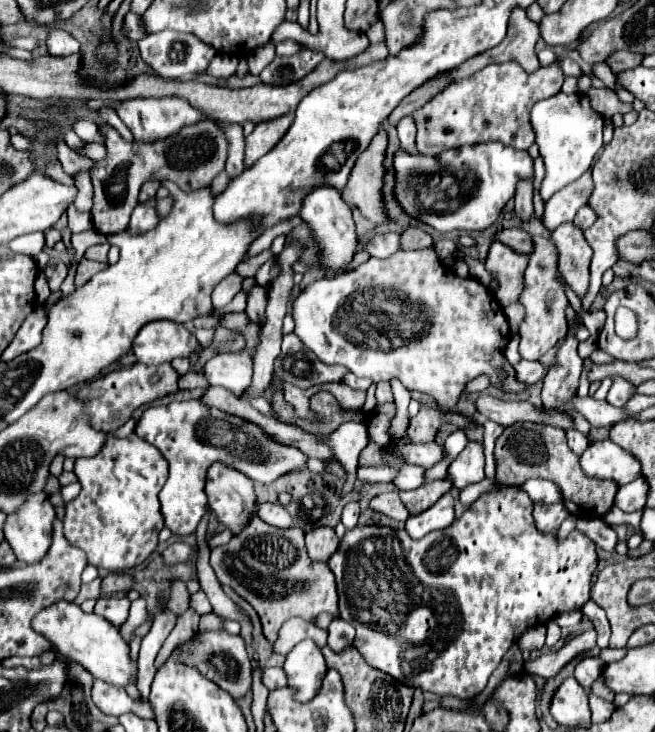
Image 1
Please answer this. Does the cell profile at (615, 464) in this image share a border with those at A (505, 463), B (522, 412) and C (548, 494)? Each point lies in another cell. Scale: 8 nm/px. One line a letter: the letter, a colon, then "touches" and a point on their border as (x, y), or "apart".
A: touches (594, 476)
B: apart
C: apart

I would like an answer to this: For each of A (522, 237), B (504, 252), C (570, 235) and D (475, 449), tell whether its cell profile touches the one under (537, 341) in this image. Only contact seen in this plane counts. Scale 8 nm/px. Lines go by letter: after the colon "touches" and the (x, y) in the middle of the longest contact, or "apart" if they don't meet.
A: touches (533, 246)
B: touches (522, 279)
C: touches (557, 258)
D: apart

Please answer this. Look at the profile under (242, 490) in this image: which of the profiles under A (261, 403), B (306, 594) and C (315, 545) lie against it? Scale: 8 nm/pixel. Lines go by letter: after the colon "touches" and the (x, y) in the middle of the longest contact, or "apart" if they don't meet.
A: apart
B: touches (246, 526)
C: apart

